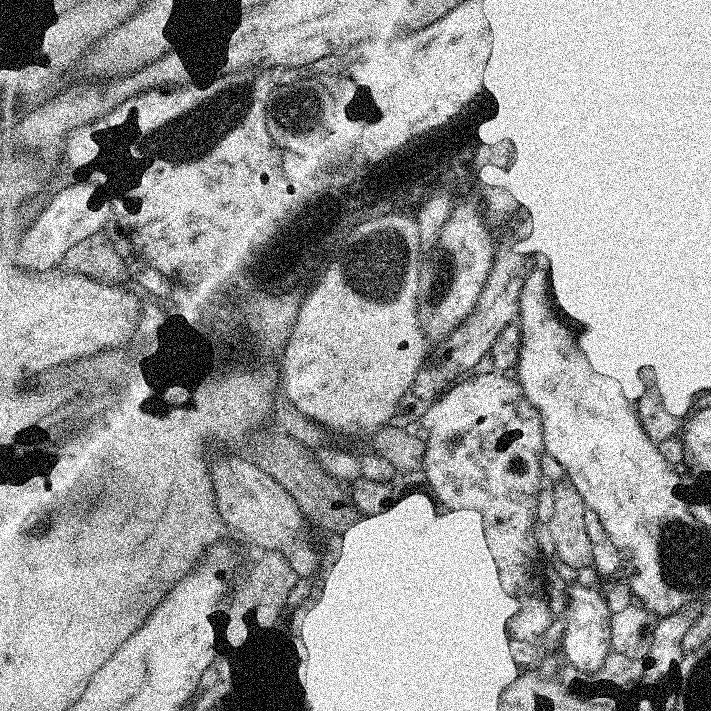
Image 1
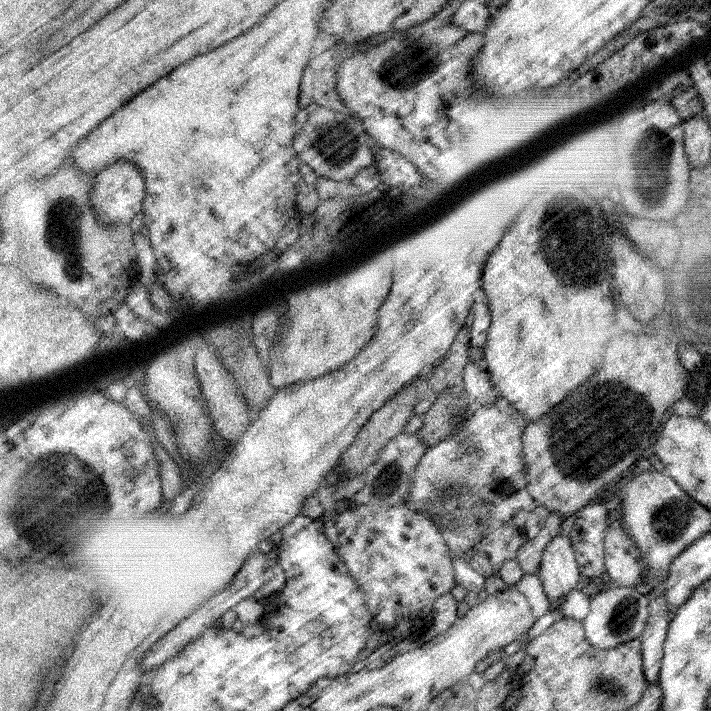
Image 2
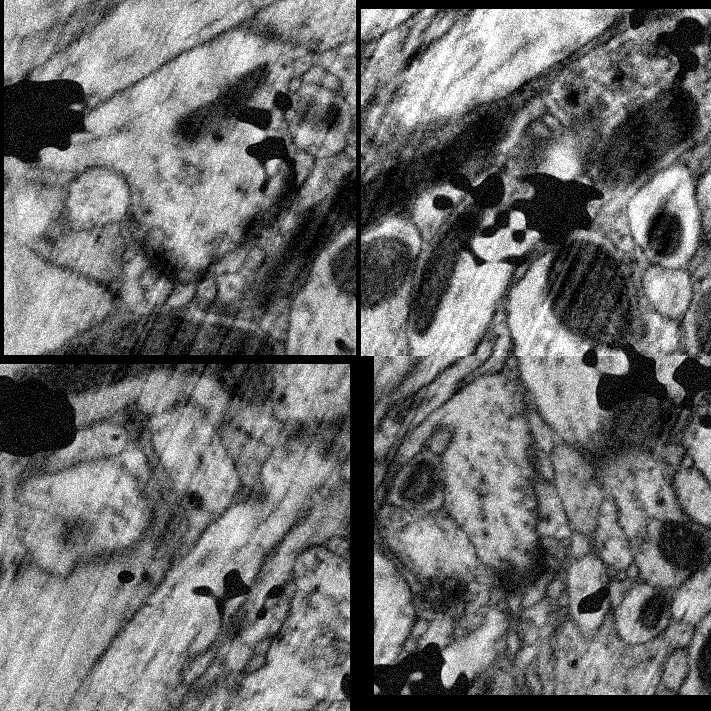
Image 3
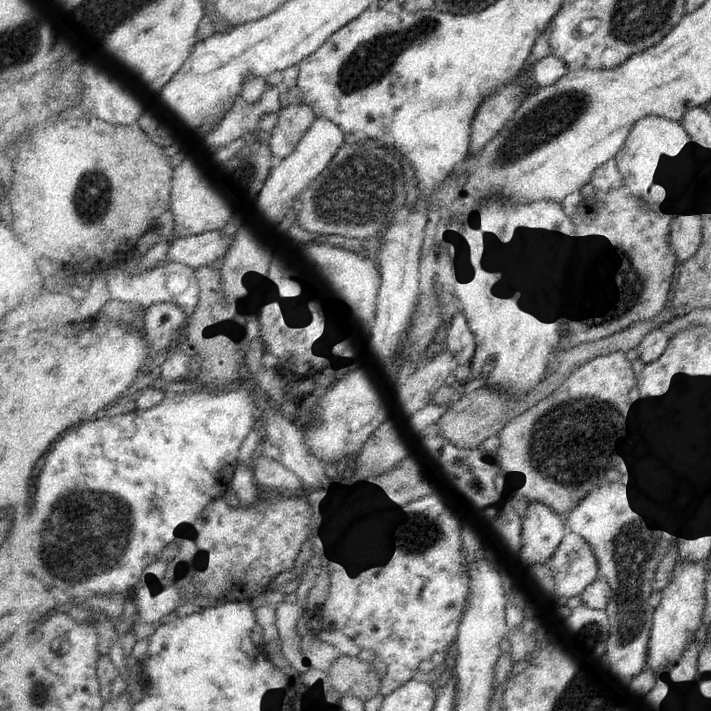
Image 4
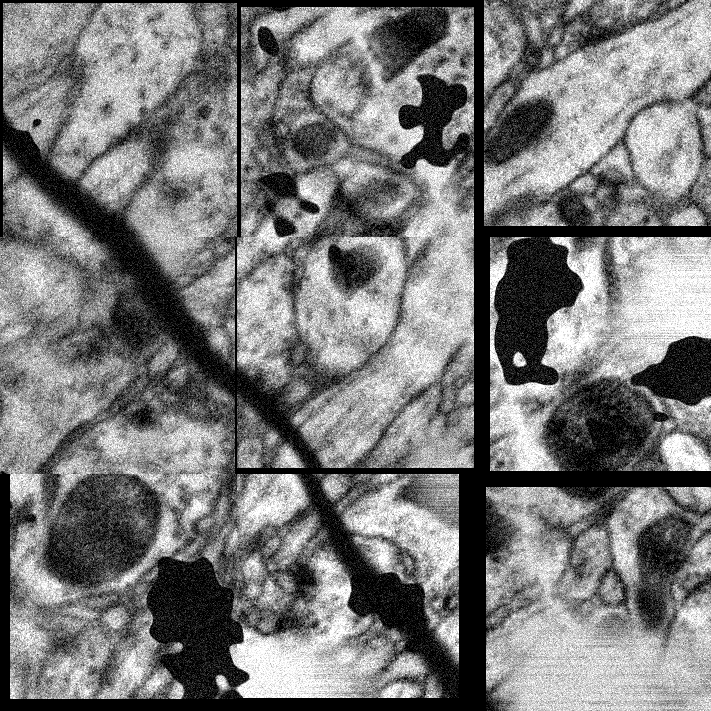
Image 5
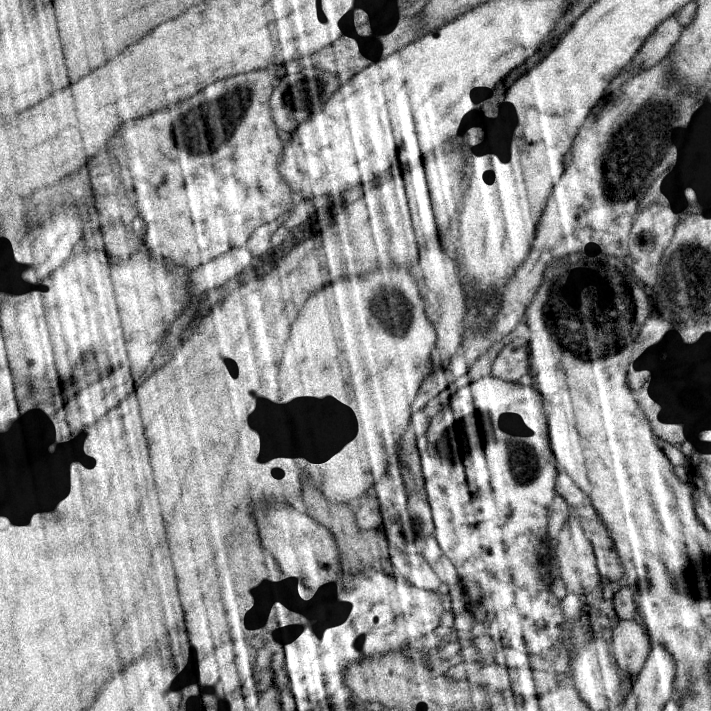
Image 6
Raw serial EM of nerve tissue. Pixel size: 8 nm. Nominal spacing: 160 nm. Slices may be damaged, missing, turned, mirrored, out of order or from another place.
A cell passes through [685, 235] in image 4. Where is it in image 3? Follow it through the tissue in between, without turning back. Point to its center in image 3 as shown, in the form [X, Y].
[669, 292]

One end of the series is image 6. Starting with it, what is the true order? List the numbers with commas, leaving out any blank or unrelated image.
6, 1, 3, 2, 5, 4

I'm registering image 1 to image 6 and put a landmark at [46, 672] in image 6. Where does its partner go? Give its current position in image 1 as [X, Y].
[51, 665]

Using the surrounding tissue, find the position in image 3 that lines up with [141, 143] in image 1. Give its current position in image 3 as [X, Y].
[150, 135]

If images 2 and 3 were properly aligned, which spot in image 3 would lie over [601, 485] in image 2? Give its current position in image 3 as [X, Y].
[624, 477]

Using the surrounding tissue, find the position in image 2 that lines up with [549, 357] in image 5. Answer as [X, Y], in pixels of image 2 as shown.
[537, 343]

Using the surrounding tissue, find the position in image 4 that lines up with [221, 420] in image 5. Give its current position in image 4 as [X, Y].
[213, 417]

